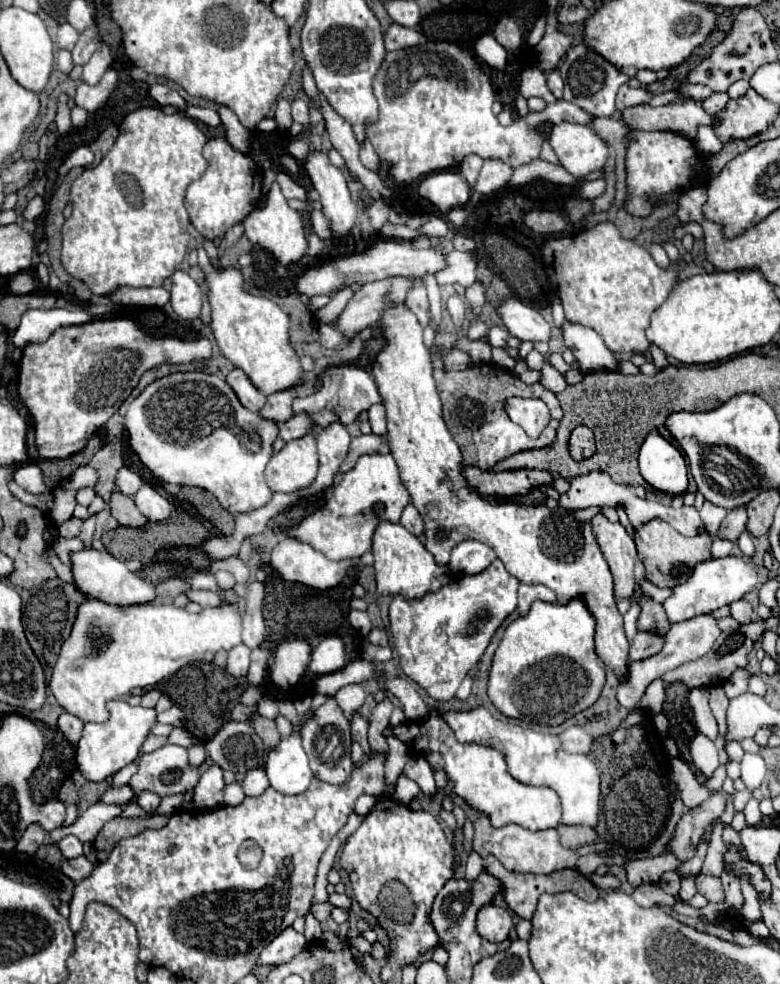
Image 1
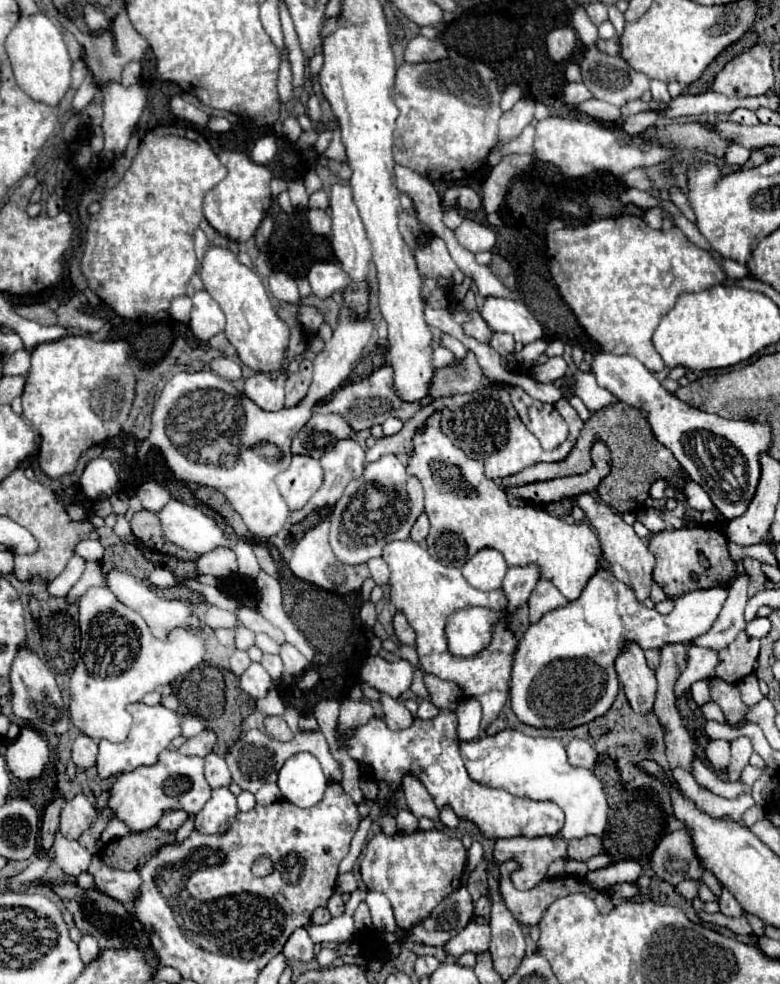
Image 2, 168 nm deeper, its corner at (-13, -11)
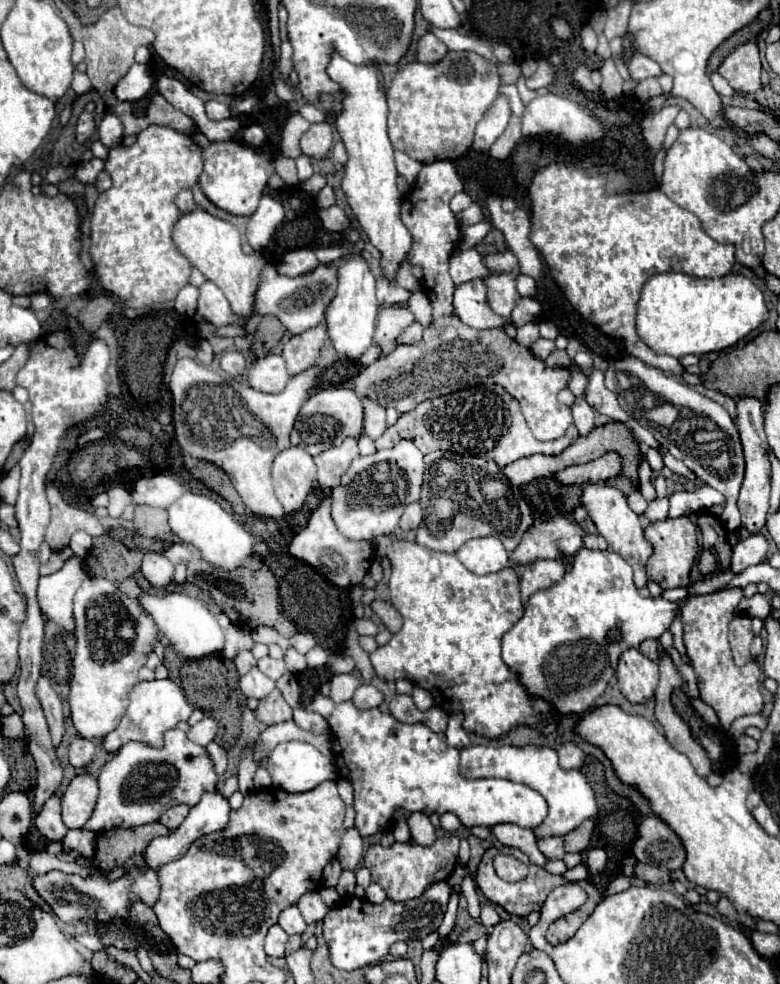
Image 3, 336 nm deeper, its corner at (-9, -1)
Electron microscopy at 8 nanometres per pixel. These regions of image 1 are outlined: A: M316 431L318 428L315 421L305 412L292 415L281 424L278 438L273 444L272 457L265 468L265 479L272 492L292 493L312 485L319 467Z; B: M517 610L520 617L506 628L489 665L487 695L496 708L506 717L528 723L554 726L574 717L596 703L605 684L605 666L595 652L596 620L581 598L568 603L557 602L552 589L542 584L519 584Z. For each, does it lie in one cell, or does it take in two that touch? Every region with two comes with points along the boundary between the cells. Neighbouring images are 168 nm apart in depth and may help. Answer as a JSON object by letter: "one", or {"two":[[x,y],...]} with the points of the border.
{"A":{"two":[[314,433],[289,440],[273,453]]},"B":{"two":[[556,602],[536,599],[529,606],[527,613],[520,616]]}}

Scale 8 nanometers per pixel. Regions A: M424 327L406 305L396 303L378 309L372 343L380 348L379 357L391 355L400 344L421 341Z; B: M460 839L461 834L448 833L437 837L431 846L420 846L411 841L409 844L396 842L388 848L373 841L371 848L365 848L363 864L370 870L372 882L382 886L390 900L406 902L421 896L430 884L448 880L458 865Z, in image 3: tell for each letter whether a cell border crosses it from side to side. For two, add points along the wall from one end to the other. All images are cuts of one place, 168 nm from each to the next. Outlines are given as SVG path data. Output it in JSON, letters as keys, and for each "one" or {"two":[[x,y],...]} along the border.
{"A":{"two":[[415,318],[412,324],[398,337],[398,344]]},"B":"one"}

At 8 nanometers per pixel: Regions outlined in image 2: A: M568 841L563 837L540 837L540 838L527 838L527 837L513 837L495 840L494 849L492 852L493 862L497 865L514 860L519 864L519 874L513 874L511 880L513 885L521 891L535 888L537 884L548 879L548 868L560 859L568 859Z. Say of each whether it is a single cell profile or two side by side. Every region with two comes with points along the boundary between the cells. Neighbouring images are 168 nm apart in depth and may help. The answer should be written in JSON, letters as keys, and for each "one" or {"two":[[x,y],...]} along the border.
{"A":"one"}

